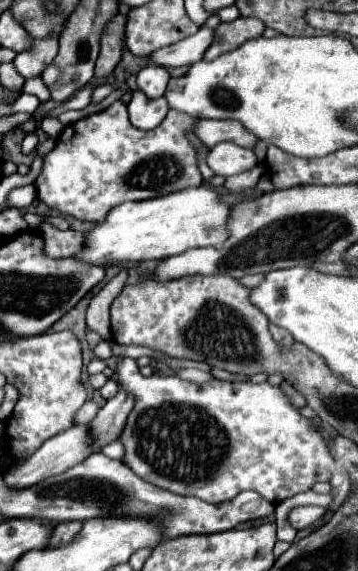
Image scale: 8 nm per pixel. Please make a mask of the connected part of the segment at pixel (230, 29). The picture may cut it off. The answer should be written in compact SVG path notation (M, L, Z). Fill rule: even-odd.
M239 16L233 22L221 22L215 28L215 36L211 46L205 52L205 60L215 60L217 56L231 52L233 48L239 48L243 42L251 38L259 38L263 30L265 30L265 24L261 24L261 20L257 18Z

